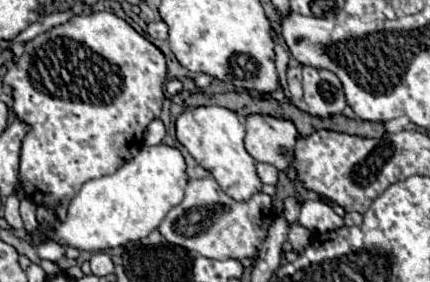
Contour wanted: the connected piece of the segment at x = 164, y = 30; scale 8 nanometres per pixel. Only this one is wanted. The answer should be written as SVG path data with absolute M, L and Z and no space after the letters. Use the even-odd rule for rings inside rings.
M158 20L158 22L150 22L150 24L148 24L148 34L150 34L152 38L166 40L166 38L168 38L168 26L166 26L162 20Z

